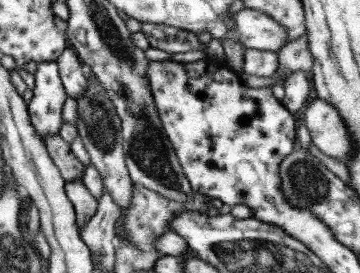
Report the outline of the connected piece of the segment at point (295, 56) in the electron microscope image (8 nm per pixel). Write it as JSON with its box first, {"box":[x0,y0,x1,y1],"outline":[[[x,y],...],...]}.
{"box":[240,33,312,87],"outline":[[[306,33],[300,35],[296,40],[290,40],[283,44],[277,51],[277,68],[268,77],[257,77],[254,75],[241,74],[240,79],[248,87],[272,87],[274,84],[282,85],[290,72],[300,70],[307,72],[311,69],[312,56],[308,51],[308,38]]]}

